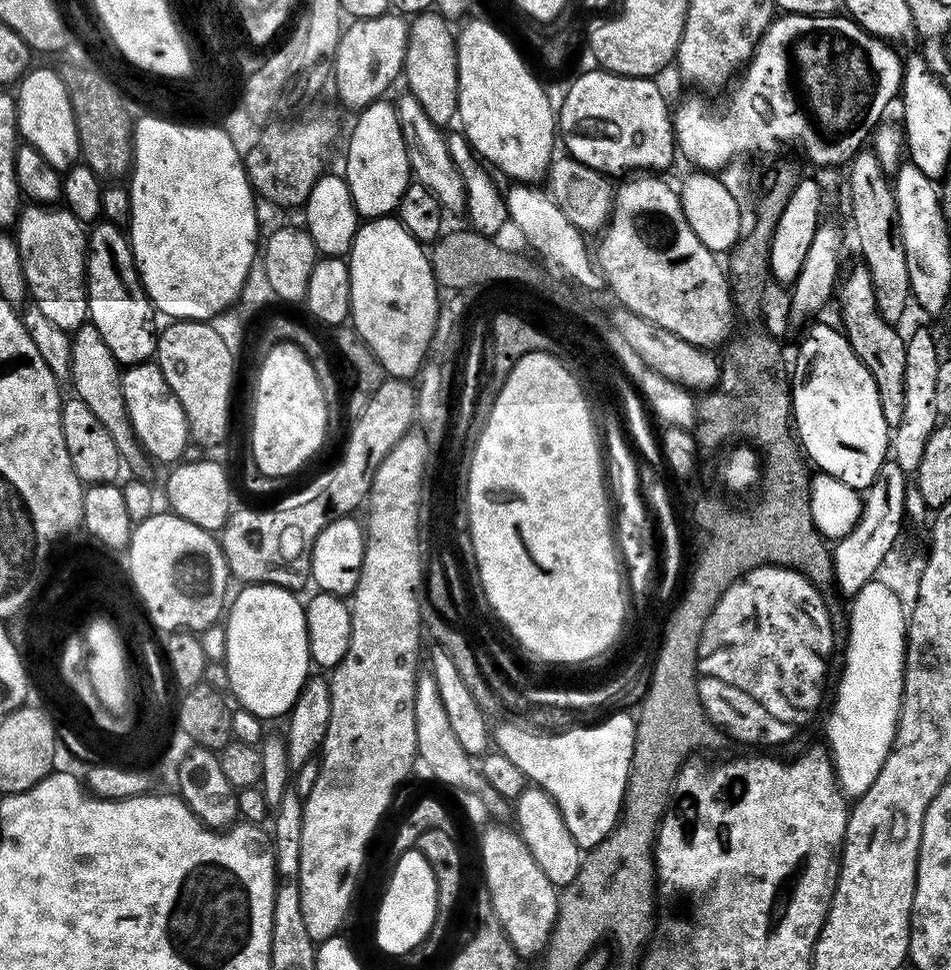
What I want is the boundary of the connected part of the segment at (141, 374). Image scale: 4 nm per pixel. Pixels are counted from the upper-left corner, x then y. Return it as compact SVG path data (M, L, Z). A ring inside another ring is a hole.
M145 362L125 367L120 377L120 389L136 441L151 459L152 456L156 460L163 456L176 456L190 444L186 414L178 398L174 398L166 378L162 378L162 370L156 363Z

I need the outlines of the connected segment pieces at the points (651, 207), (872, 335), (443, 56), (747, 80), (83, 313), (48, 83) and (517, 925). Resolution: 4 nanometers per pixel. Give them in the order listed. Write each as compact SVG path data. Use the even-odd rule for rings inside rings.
M636 174L636 184L624 186L619 194L620 200L612 197L610 219L599 233L600 245L595 245L594 259L605 285L612 287L619 303L642 319L652 320L659 328L672 331L692 345L704 350L711 349L711 344L723 345L734 331L734 311L731 302L731 290L728 277L717 253L711 252L700 241L698 234L690 230L686 214L682 210L680 193L656 174Z
M857 266L848 277L841 279L838 284L838 300L840 296L840 320L842 331L847 336L854 354L870 370L870 378L874 378L874 386L878 386L878 402L882 408L882 414L890 426L899 424L904 409L904 382L906 378L906 340L900 337L900 328L888 324L882 318L878 306L874 302L874 286L870 282L870 274L867 268Z
M424 10L411 17L408 26L408 45L404 54L404 71L407 91L418 100L422 110L435 124L447 126L457 119L458 113L458 62L456 61L456 36L436 10Z
M780 14L773 19L768 25L764 35L760 37L760 41L756 44L756 49L752 52L750 59L747 61L746 67L743 69L742 75L735 81L736 89L732 92L732 97L728 100L725 108L711 108L706 101L700 96L692 96L689 100L684 100L680 105L674 108L674 131L676 133L676 146L681 157L692 163L697 169L719 173L727 168L736 160L735 156L744 156L747 152L776 152L774 154L783 153L783 148L793 148L793 153L799 154L807 163L818 164L820 168L832 168L834 164L843 165L852 159L861 149L862 140L869 137L870 131L883 119L882 114L885 112L888 103L892 99L897 99L898 93L902 88L904 78L904 64L902 56L895 52L895 47L889 46L885 41L877 36L871 36L865 31L860 24L847 15L827 16L821 14L819 16L797 16L795 14Z
M32 202L21 207L20 214L16 217L14 239L20 251L31 303L62 329L72 330L85 323L88 320L88 238L81 220L63 206Z
M55 67L35 68L24 73L18 84L20 89L14 92L18 132L31 148L36 148L38 154L46 158L46 162L58 170L64 170L77 163L80 156L78 130L68 101L68 91Z
M492 822L484 833L478 836L480 864L484 867L483 887L487 888L492 903L492 911L503 928L514 932L520 930L518 946L528 946L532 940L548 940L558 911L557 885L542 874L542 866L534 862L534 854L526 846L515 827L503 828L503 823Z

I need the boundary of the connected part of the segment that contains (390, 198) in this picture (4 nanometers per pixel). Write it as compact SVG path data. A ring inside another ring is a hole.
M384 98L377 99L367 107L359 109L356 125L348 136L348 157L344 160L342 175L348 189L350 198L354 202L357 213L364 218L379 218L395 213L400 205L400 199L408 183L410 183L410 169L408 167L408 155L406 154L406 142L402 142L402 130L398 126L396 109Z

